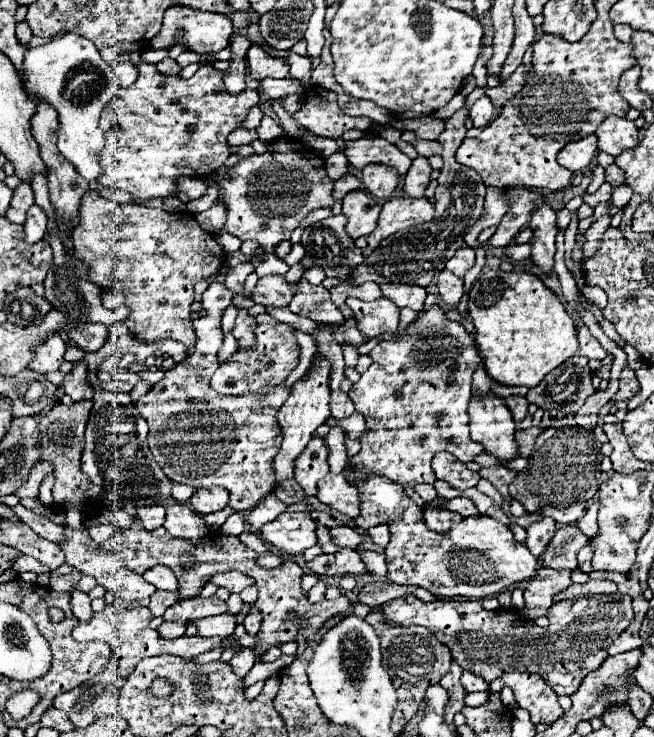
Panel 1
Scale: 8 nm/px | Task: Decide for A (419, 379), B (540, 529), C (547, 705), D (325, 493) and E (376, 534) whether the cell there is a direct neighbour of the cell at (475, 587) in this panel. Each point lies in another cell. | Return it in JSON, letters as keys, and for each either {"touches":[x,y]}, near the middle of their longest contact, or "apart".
{"A":{"touches":[380,476]},"B":{"touches":[531,552]},"C":"apart","D":{"touches":[358,492]},"E":{"touches":[378,525]}}

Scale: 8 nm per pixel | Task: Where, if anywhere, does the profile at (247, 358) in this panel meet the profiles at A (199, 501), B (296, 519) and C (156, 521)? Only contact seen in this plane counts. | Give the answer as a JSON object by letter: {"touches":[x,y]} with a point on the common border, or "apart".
{"A":"apart","B":"apart","C":"apart"}

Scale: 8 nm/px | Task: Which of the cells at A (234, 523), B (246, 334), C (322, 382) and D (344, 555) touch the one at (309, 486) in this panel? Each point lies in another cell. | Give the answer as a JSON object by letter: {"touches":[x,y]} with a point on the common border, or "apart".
{"A":"apart","B":"apart","C":{"touches":[298,456]},"D":"apart"}

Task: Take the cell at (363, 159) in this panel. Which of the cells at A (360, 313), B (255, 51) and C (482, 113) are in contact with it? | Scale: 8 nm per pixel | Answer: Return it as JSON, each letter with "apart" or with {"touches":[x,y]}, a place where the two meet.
{"A":"apart","B":"apart","C":"apart"}

